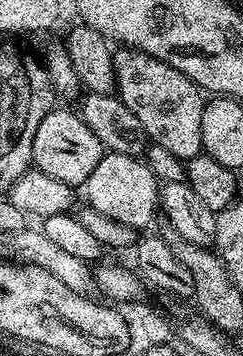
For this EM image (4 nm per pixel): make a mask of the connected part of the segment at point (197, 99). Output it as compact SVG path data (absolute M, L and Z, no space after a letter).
M123 46L117 50L113 52L116 94L119 101L136 115L136 121L140 121L143 136L181 161L203 154L200 137L203 92L187 75L180 73L180 69L172 69L172 65L148 53Z

